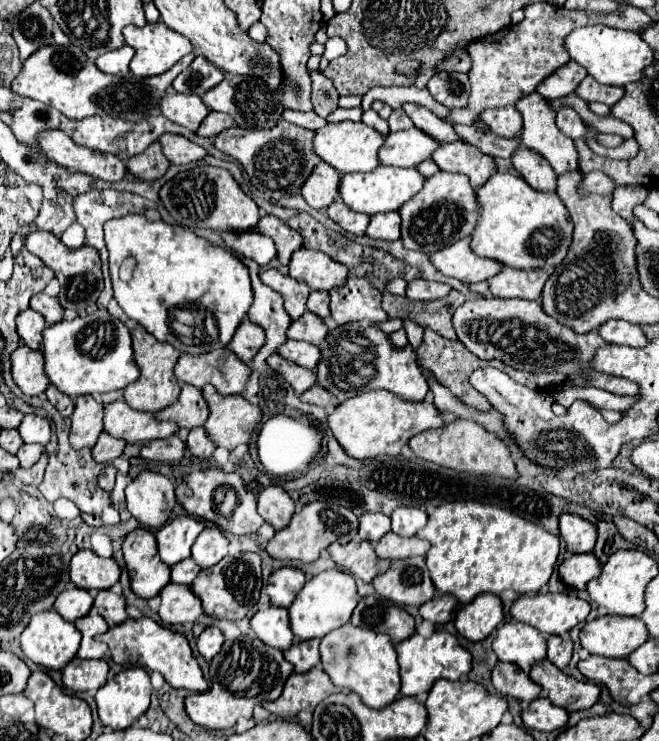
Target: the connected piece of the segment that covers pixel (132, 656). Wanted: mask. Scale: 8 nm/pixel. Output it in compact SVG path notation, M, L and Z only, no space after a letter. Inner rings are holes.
M142 617L138 621L126 619L124 623L112 627L108 633L98 637L110 647L112 661L118 665L138 665L148 671L158 671L174 689L188 689L188 691L206 691L208 683L202 675L200 665L196 663L192 649L184 635L166 629L152 621L150 617Z

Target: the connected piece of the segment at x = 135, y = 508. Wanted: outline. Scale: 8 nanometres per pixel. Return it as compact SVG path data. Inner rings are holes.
M142 471L126 487L126 507L148 529L160 529L174 507L174 485L168 477Z

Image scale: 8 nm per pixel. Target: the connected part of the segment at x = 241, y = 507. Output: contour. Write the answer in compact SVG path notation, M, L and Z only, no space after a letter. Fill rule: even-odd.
M220 469L194 471L186 475L182 483L176 487L176 501L182 505L182 509L188 515L204 519L204 521L212 521L218 529L234 533L234 535L256 533L258 527L264 523L264 519L256 511L254 493L246 487L246 483L242 481L238 473L224 473Z

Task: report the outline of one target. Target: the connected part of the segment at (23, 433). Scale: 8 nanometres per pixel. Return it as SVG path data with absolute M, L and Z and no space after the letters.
M26 415L18 433L24 443L40 443L46 445L50 441L50 423L40 415Z

